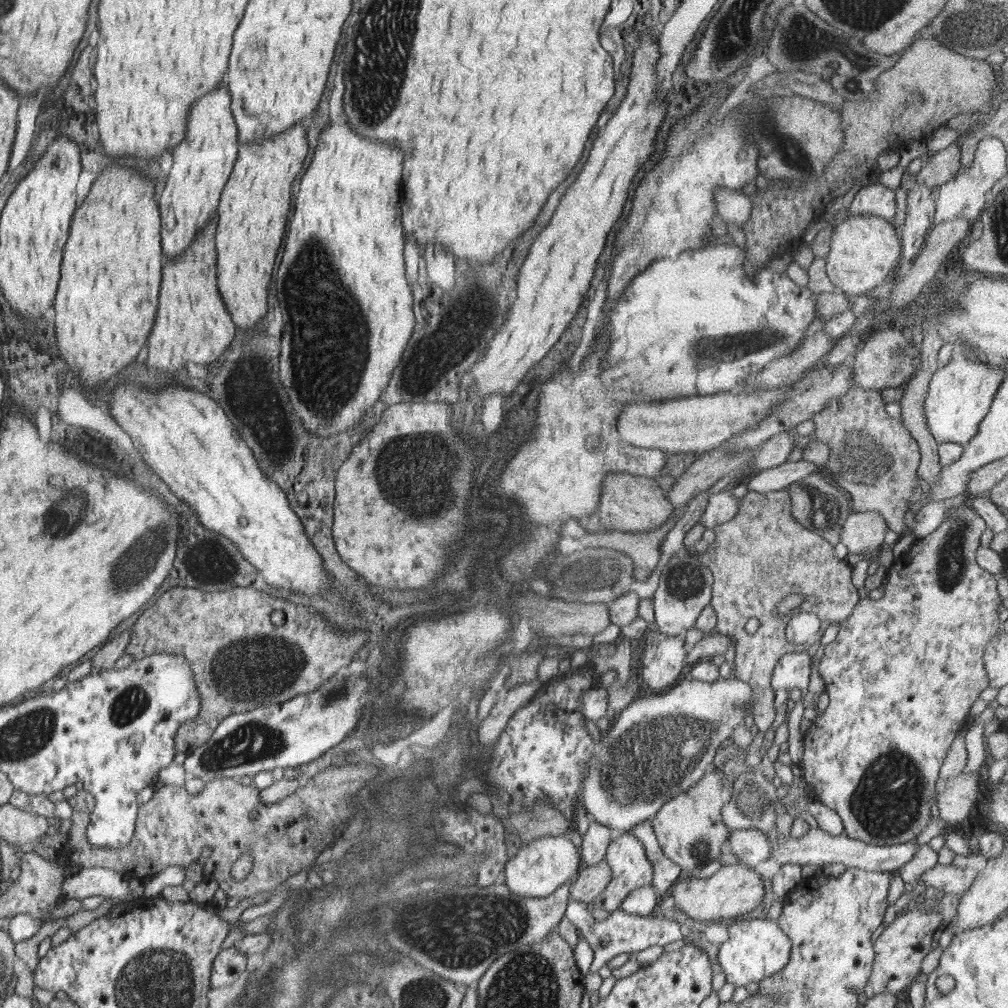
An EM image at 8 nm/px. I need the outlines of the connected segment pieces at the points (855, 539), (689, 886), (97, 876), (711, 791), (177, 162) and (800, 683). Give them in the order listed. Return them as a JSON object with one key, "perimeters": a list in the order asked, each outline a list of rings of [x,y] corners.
{"perimeters":[[[[865,510],[852,513],[846,519],[842,524],[840,539],[850,553],[874,551],[884,545],[883,540],[888,529],[882,514]]],[[[727,865],[719,868],[712,876],[698,878],[683,876],[673,884],[667,896],[674,898],[679,910],[692,920],[712,923],[715,921],[736,921],[743,915],[753,911],[762,902],[765,886],[761,874],[750,869],[750,866]]],[[[84,868],[74,871],[72,876],[63,880],[63,894],[68,899],[80,901],[88,896],[105,896],[118,904],[118,900],[129,900],[131,888],[128,877],[121,875],[115,868]]],[[[711,769],[705,771],[705,775],[693,784],[692,788],[685,789],[680,796],[675,796],[669,800],[663,807],[650,818],[653,831],[659,840],[660,848],[664,854],[673,860],[681,869],[689,874],[698,867],[707,864],[709,861],[718,861],[720,854],[726,850],[727,840],[731,829],[723,823],[721,819],[721,808],[733,797],[733,782],[735,777],[725,776],[722,771],[715,772]]],[[[223,83],[192,104],[191,115],[187,118],[187,136],[171,152],[174,164],[159,203],[165,258],[181,256],[194,243],[199,231],[217,214],[225,184],[231,178],[239,156],[238,140],[238,125],[231,112],[231,93]]],[[[807,651],[789,652],[776,665],[771,678],[771,687],[791,691],[800,688],[805,694],[810,682],[811,657]]]]}

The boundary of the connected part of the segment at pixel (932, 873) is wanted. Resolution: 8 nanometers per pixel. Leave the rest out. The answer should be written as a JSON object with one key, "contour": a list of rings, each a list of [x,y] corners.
{"contour":[[[937,864],[924,872],[919,879],[922,880],[924,886],[933,886],[942,893],[952,892],[961,896],[971,887],[976,876],[977,871],[972,868],[961,869],[953,864]]]}

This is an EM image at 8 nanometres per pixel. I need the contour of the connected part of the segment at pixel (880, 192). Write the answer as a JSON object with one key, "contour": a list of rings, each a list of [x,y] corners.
{"contour":[[[875,181],[856,193],[847,214],[878,216],[892,222],[896,216],[896,192]]]}

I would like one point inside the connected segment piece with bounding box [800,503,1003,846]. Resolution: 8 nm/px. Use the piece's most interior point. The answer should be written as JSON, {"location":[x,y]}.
{"location":[903,672]}

